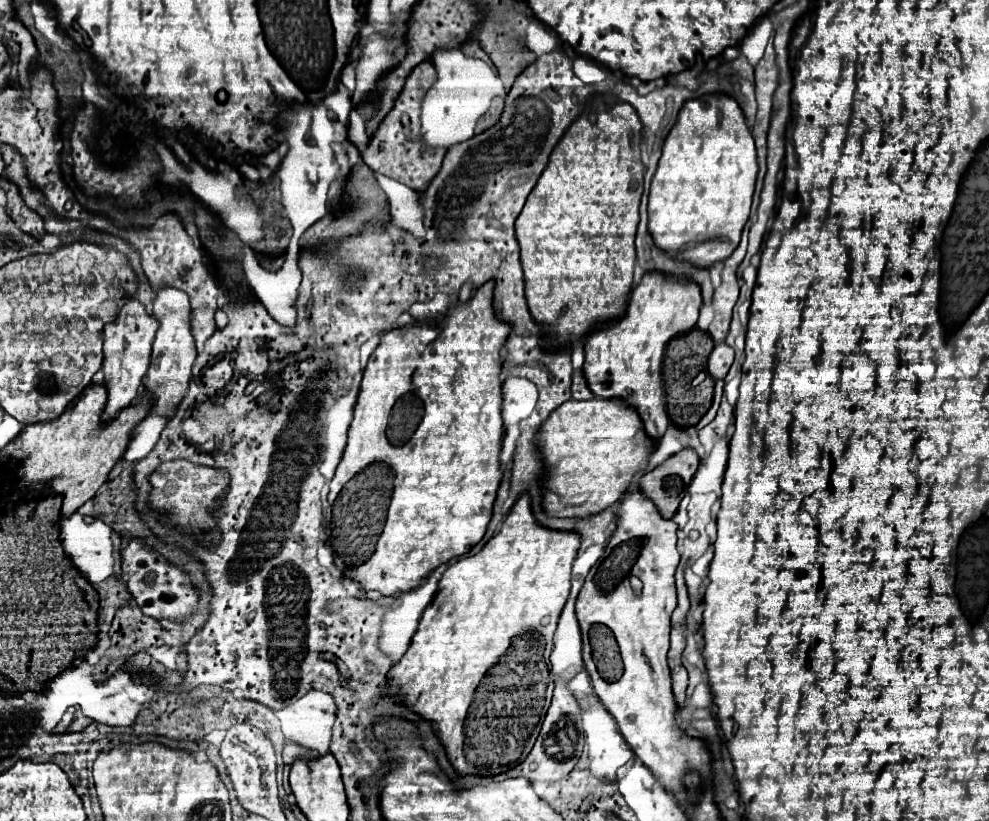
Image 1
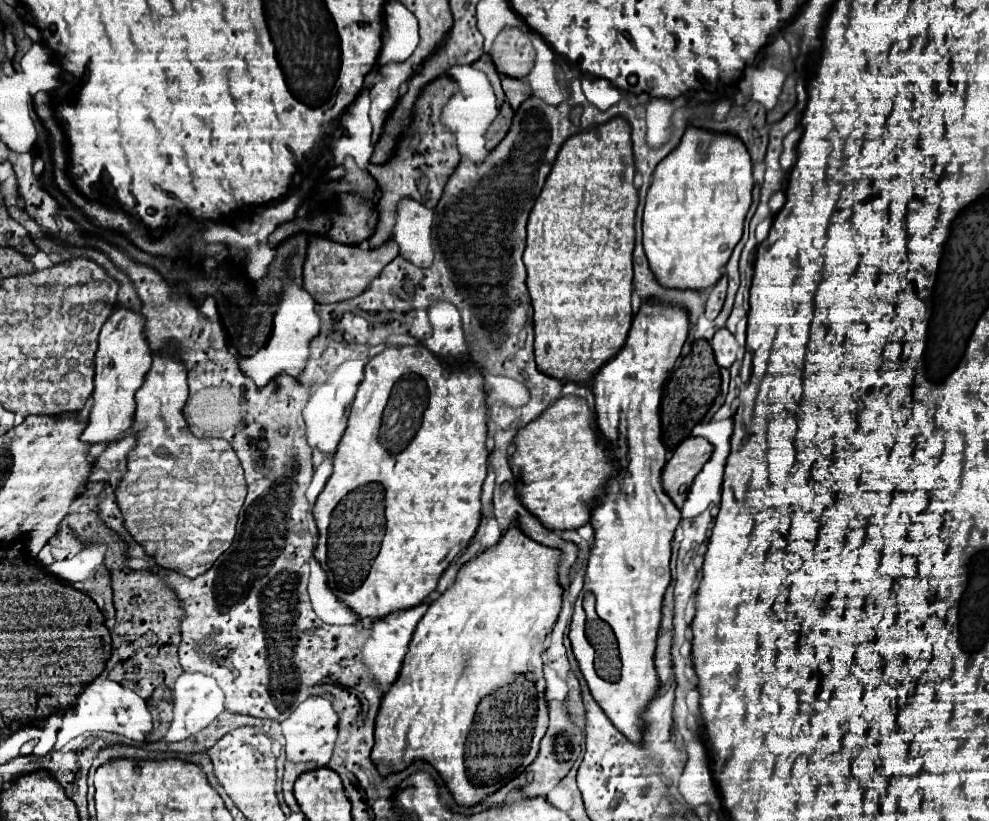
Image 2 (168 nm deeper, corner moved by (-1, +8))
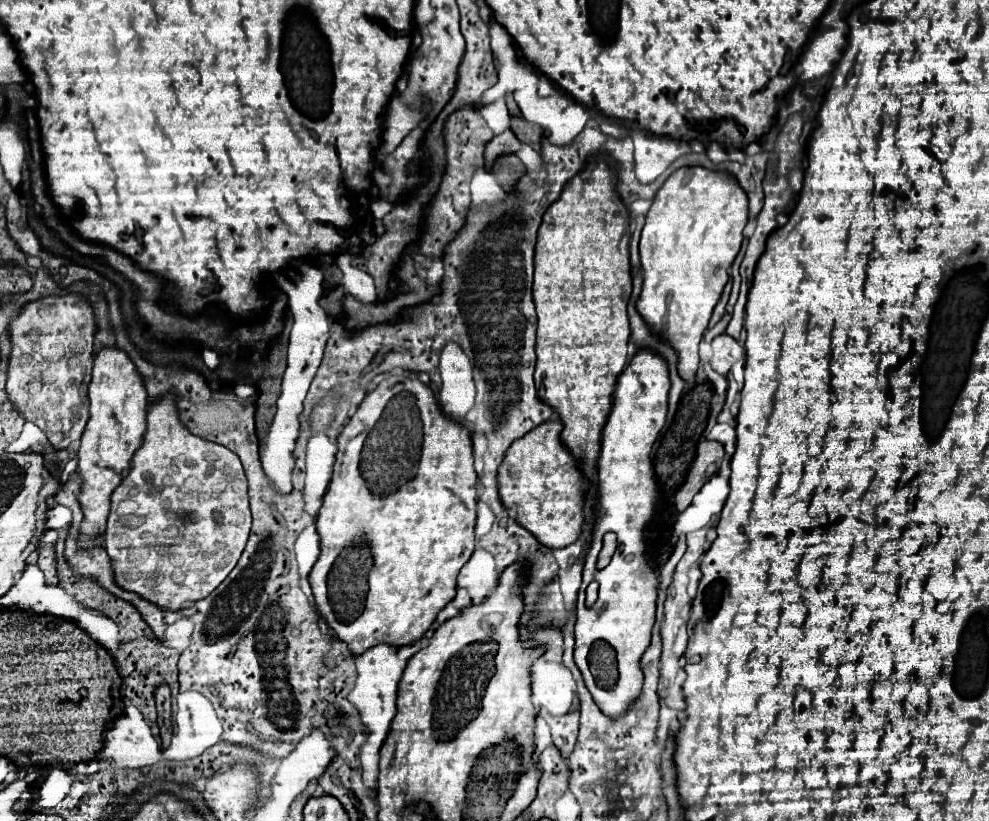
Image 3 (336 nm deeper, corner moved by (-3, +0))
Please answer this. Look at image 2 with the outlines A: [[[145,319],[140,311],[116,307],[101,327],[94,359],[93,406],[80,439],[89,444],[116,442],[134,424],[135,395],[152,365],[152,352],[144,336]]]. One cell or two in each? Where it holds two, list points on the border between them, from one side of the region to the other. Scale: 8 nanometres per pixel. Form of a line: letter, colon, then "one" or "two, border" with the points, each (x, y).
A: one

